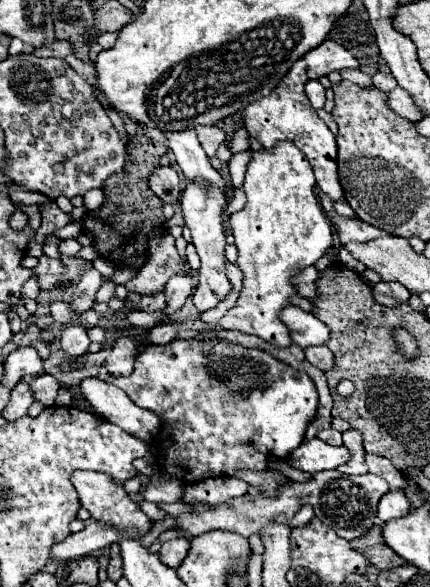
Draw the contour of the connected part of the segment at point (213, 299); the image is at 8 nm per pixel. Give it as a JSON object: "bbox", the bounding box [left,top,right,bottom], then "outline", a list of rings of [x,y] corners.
{"bbox":[180,180,230,312],"outline":[[[188,180],[182,198],[180,198],[186,226],[192,232],[192,244],[196,246],[196,252],[200,256],[200,272],[198,272],[198,288],[194,290],[192,302],[198,312],[214,308],[220,300],[226,298],[230,292],[230,280],[224,274],[224,246],[226,236],[222,230],[222,214],[226,206],[224,192],[218,188],[210,188],[204,180]]]}

